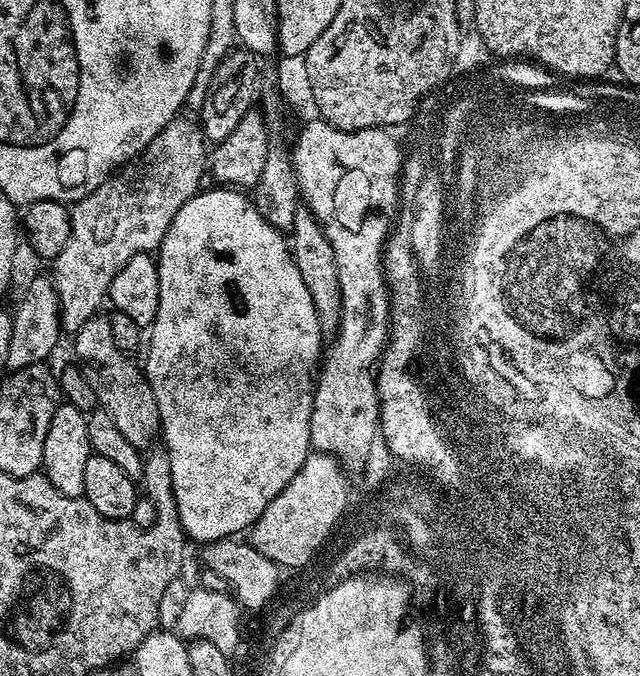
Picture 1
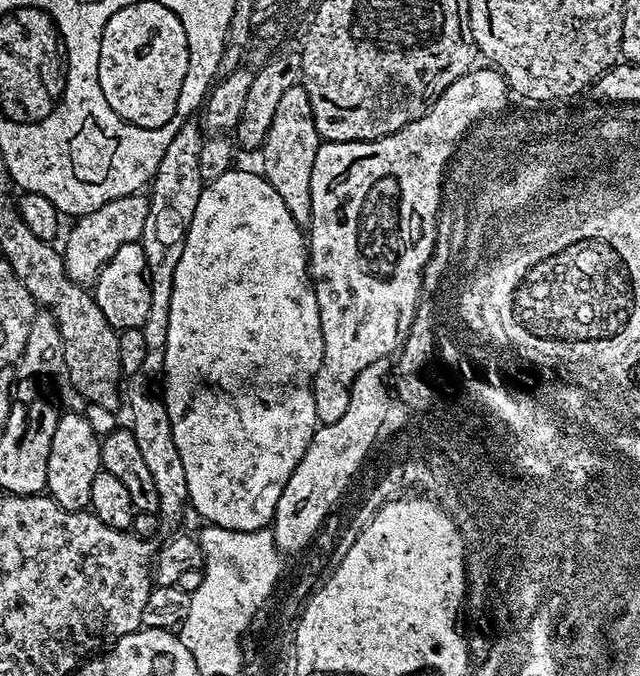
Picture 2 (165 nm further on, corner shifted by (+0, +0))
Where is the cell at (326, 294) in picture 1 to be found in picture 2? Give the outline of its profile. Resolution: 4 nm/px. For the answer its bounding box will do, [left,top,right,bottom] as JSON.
[262,83,321,230]

